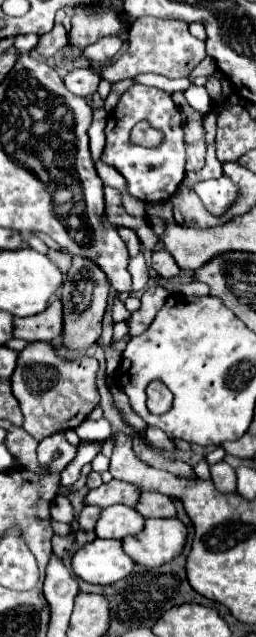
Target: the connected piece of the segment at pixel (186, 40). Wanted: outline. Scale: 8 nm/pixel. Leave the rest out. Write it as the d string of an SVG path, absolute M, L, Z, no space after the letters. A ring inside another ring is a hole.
M140 17L134 21L130 29L130 43L120 59L102 65L100 69L88 67L94 73L98 73L102 79L116 83L128 77L134 77L138 73L158 73L168 79L180 79L188 77L190 71L206 57L206 43L192 37L188 31L188 23L178 19L158 19L158 17Z

